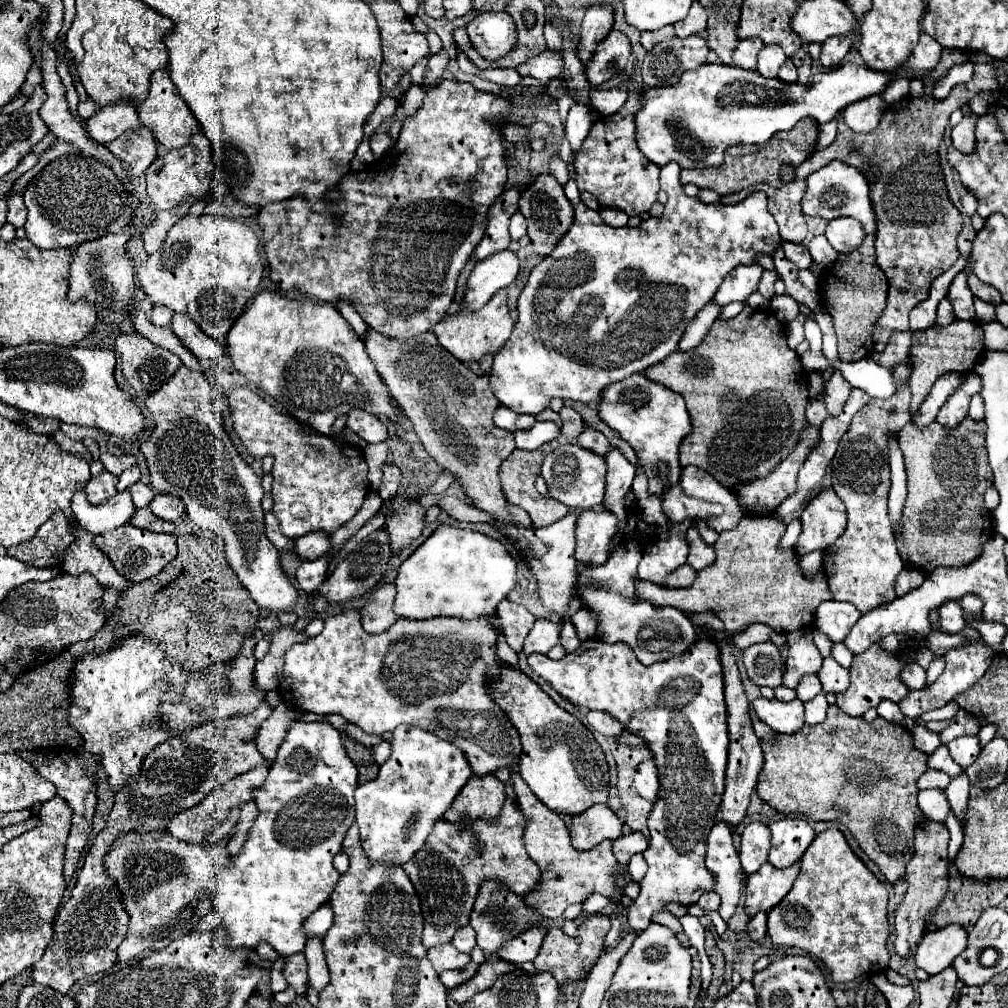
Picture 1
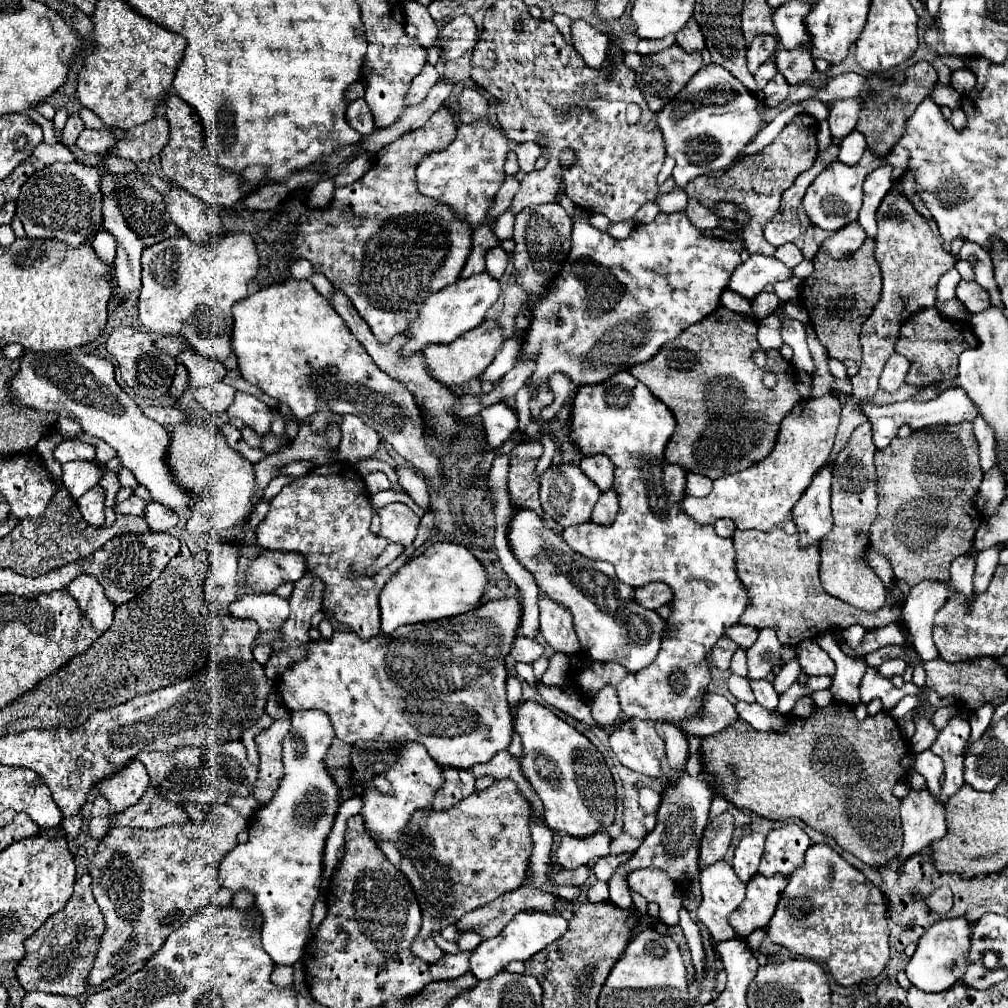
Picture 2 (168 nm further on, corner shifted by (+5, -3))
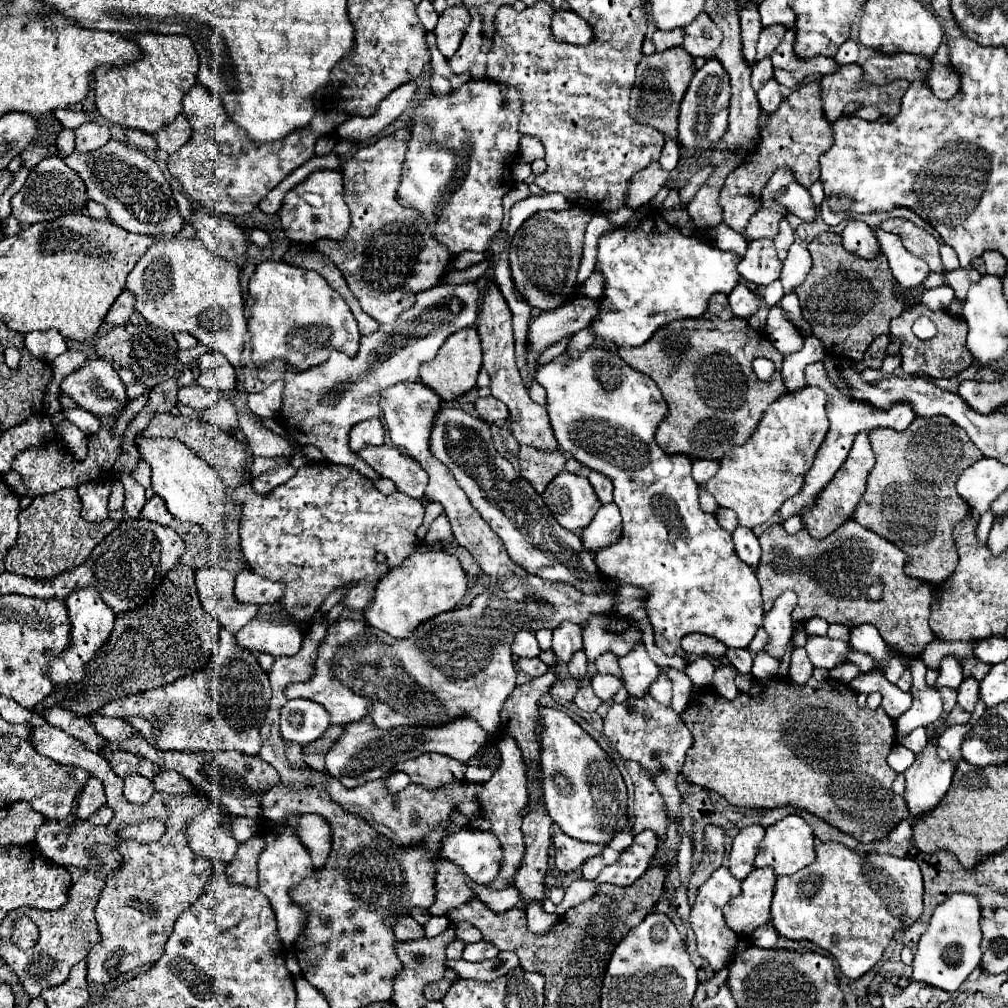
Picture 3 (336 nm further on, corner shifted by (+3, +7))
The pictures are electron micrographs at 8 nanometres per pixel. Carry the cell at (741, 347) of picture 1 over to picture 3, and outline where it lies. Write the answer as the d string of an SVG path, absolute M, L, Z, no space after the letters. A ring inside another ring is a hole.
M705 311L699 319L681 319L671 321L659 327L653 337L639 347L619 347L617 355L633 369L649 375L667 403L667 417L659 423L655 431L655 441L665 453L683 453L691 459L723 459L723 455L737 445L743 445L747 437L755 431L759 417L777 397L785 393L781 381L781 363L783 355L771 345L771 341L757 329L747 325L747 319L731 315L731 317L717 317ZM757 357L767 357L775 363L775 375L771 381L761 381L751 369L751 361Z

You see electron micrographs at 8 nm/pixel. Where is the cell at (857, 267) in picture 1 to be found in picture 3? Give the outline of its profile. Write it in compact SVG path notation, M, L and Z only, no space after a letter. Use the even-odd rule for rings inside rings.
M821 233L807 249L813 267L807 279L795 287L803 317L811 325L813 335L827 347L827 353L857 363L875 337L889 335L889 321L903 311L903 301L893 293L893 275L887 259L879 255L875 261L863 261L847 253L837 233Z

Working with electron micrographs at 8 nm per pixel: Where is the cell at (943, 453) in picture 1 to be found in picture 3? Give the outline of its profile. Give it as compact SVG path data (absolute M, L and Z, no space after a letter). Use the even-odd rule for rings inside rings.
M943 415L917 417L905 431L871 429L869 441L877 461L867 477L867 493L857 505L853 519L861 523L865 529L875 531L887 541L899 545L911 557L911 561L907 563L909 575L935 585L945 581L957 567L953 527L971 511L969 505L957 495L955 479L961 475L961 471L965 471L969 465L979 461L983 453L979 453L979 449L963 429L959 429L951 419Z

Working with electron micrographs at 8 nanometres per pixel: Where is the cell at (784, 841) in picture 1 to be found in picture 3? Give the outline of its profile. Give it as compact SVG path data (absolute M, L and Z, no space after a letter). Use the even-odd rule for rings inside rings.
M787 815L785 819L767 827L765 837L759 847L761 849L755 855L755 867L771 867L775 871L775 875L793 875L799 869L803 869L815 861L813 829L799 815Z

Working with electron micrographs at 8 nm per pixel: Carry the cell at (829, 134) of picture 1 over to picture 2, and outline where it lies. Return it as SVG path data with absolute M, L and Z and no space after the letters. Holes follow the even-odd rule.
M855 97L855 99L843 99L843 101L835 101L833 107L829 109L829 125L831 125L831 137L833 139L843 139L845 135L849 135L859 119L861 109L865 109L865 99L863 97Z

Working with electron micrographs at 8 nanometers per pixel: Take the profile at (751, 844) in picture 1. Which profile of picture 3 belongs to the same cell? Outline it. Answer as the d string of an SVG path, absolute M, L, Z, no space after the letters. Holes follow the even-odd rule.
M747 825L735 835L729 853L729 871L735 879L743 881L753 871L753 859L763 835L765 829L761 825Z

